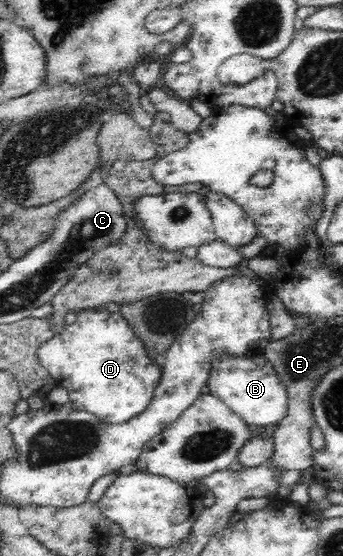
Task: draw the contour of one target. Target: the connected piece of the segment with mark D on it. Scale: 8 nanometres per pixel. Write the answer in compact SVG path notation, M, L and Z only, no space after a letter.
M103 306L86 308L78 311L77 318L75 318L71 324L66 324L65 328L63 328L59 334L53 336L49 342L45 342L45 344L37 350L37 360L41 363L41 365L43 365L43 367L45 367L45 369L47 369L47 371L49 371L49 374L53 376L56 385L63 386L68 390L71 397L70 402L73 404L73 407L77 410L85 410L97 415L105 424L121 424L132 419L134 416L145 412L153 399L155 388L157 388L157 384L159 384L161 380L163 367L161 366L161 363L157 363L160 359L155 360L153 359L153 356L149 355L149 351L148 348L145 347L145 343L136 336L136 332L133 331L133 327L129 325L129 321L125 319L122 312L120 310L109 311L107 307Z

